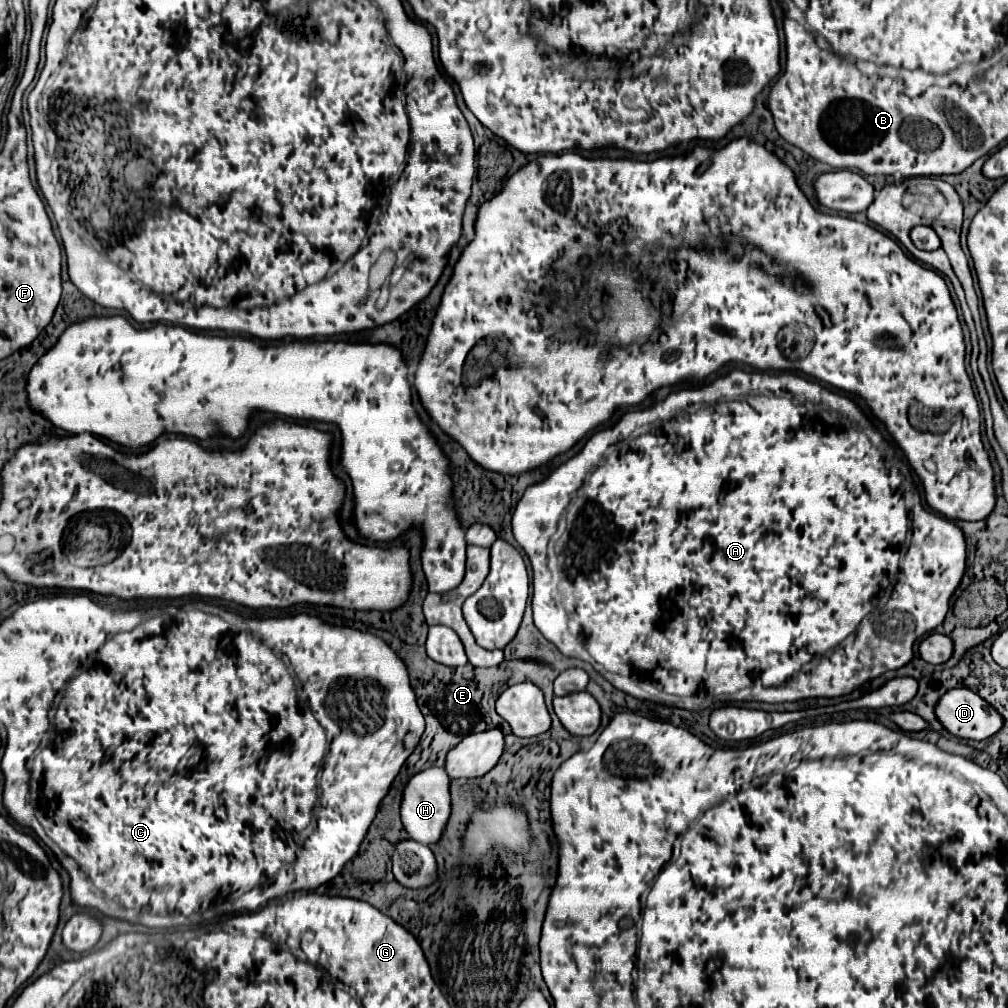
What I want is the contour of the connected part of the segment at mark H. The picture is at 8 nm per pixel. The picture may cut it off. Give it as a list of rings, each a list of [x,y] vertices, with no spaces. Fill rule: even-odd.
[[[427,768],[423,772],[417,772],[413,778],[409,778],[409,782],[403,788],[403,796],[401,796],[401,822],[405,832],[421,844],[435,844],[441,834],[443,828],[449,820],[449,812],[451,812],[451,796],[449,796],[449,776],[445,774],[443,768]]]

